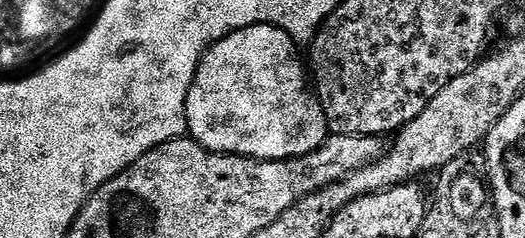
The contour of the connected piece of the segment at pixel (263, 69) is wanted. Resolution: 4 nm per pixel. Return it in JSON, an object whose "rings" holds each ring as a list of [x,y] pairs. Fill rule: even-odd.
{"rings":[[[252,26],[243,28],[239,32],[231,32],[223,40],[214,42],[210,50],[206,50],[201,58],[199,68],[195,72],[195,80],[189,89],[187,104],[185,105],[185,126],[187,127],[188,137],[194,142],[198,142],[204,150],[210,150],[213,154],[234,154],[240,158],[254,158],[257,162],[286,162],[288,158],[298,158],[307,152],[317,150],[325,143],[326,138],[330,137],[331,131],[329,121],[311,89],[310,79],[307,77],[307,66],[297,55],[299,50],[298,43],[294,42],[293,37],[287,32],[283,32],[277,26]]]}

